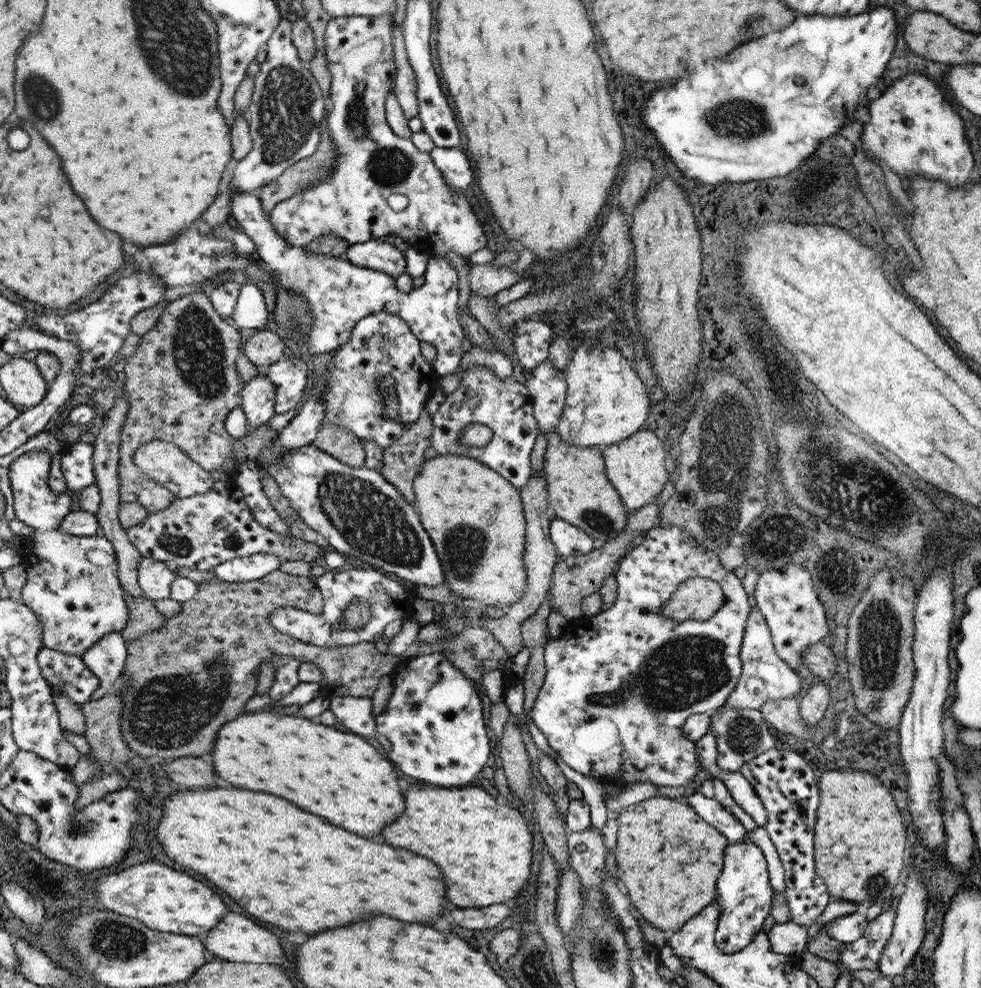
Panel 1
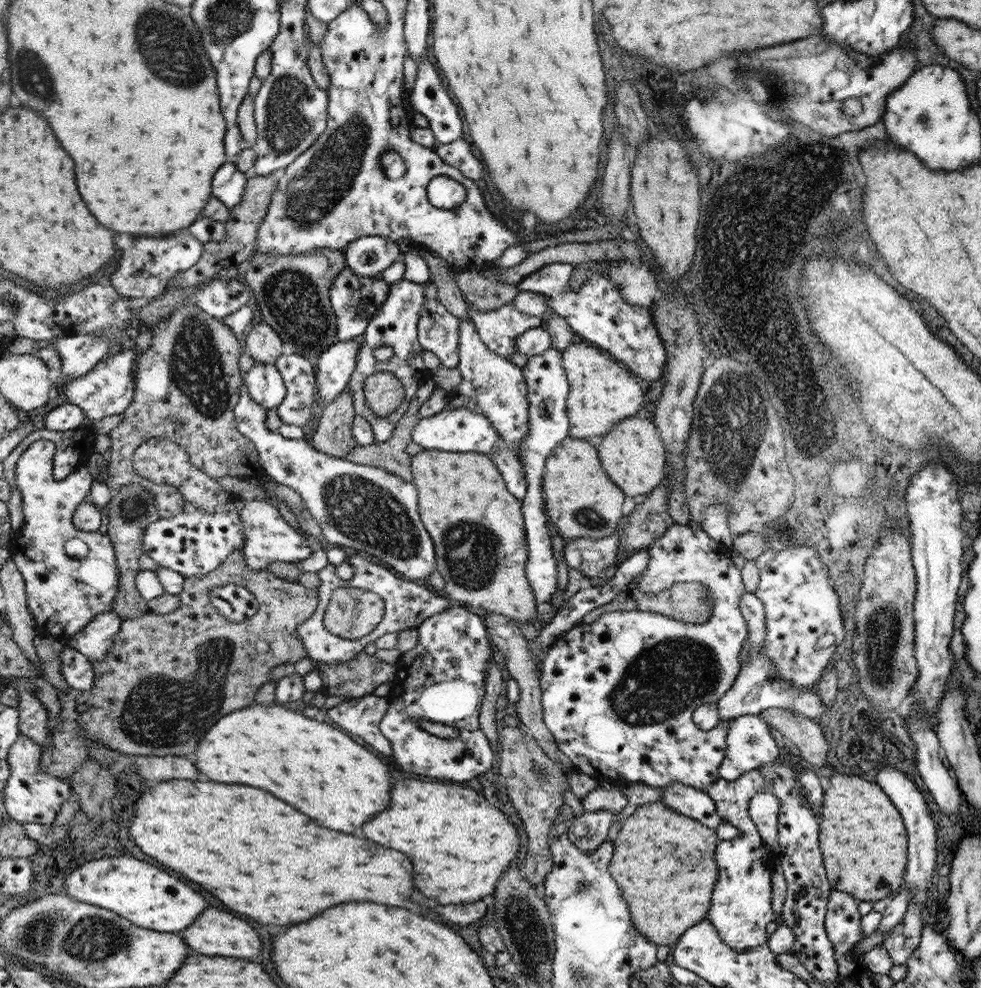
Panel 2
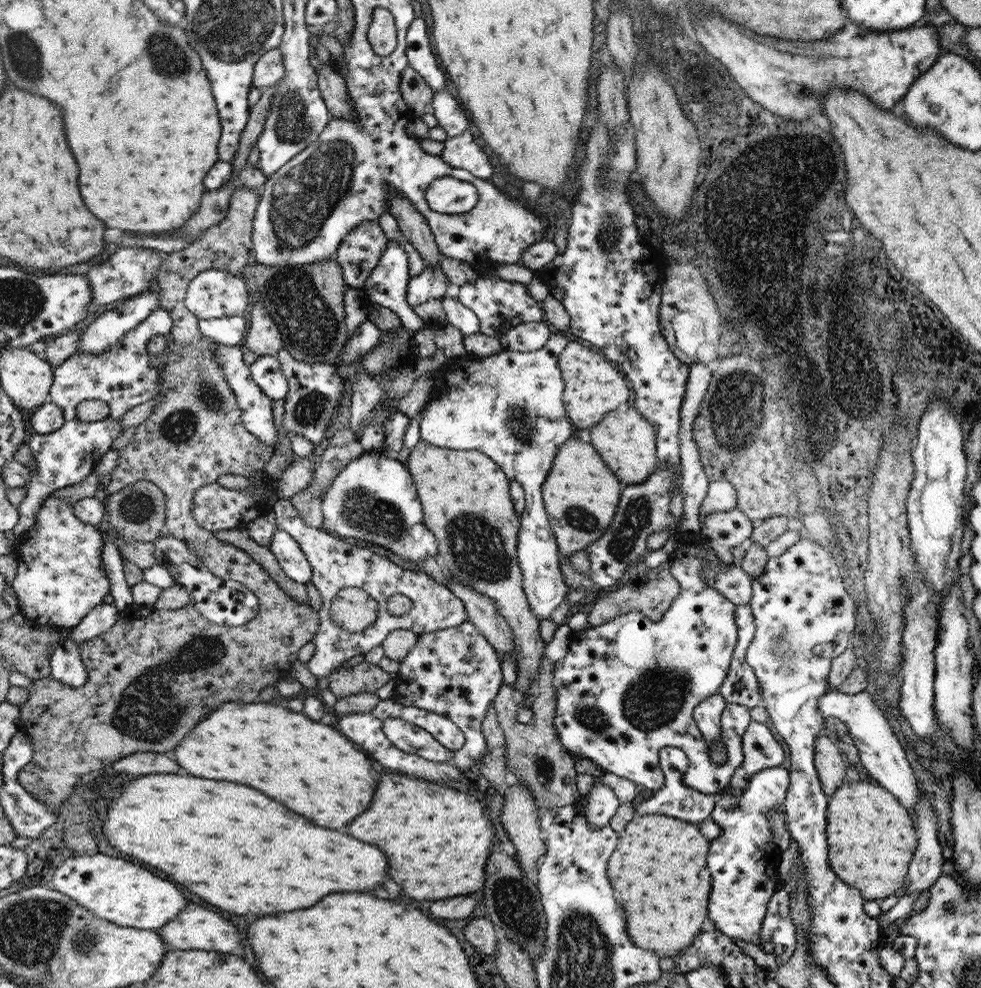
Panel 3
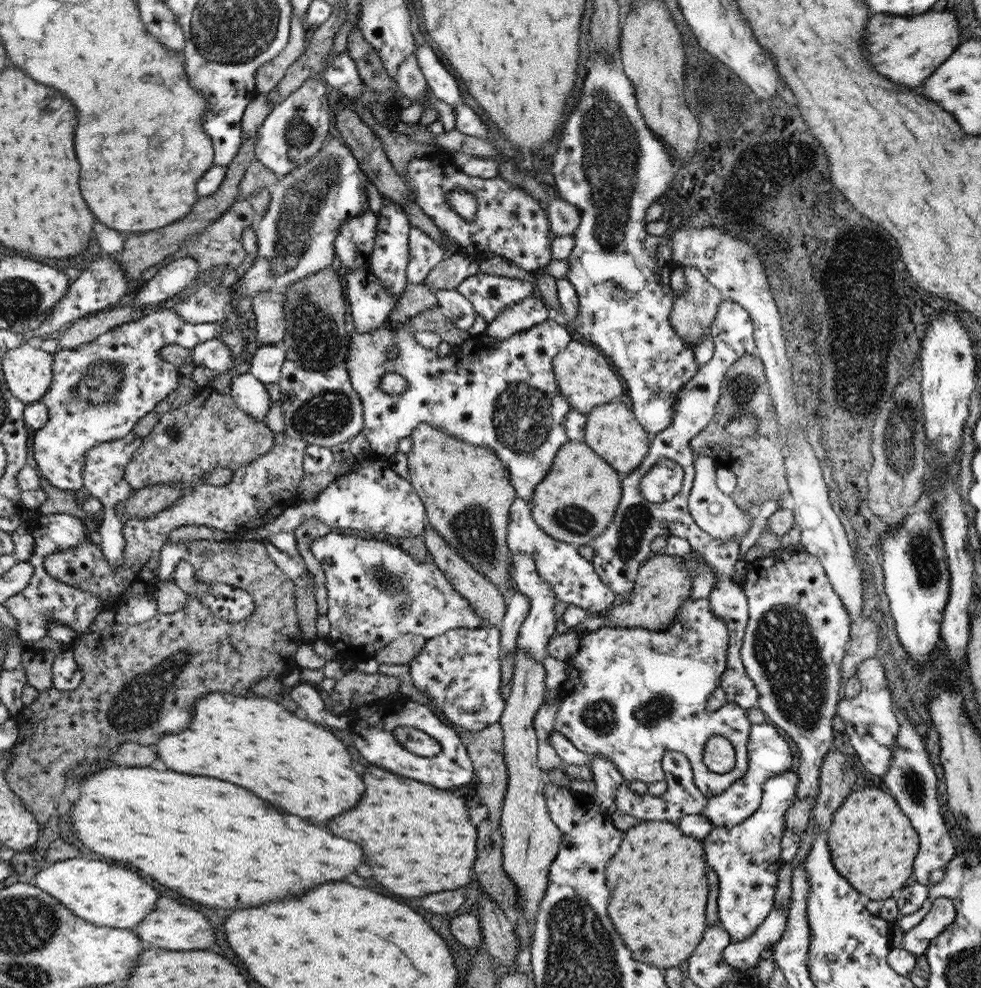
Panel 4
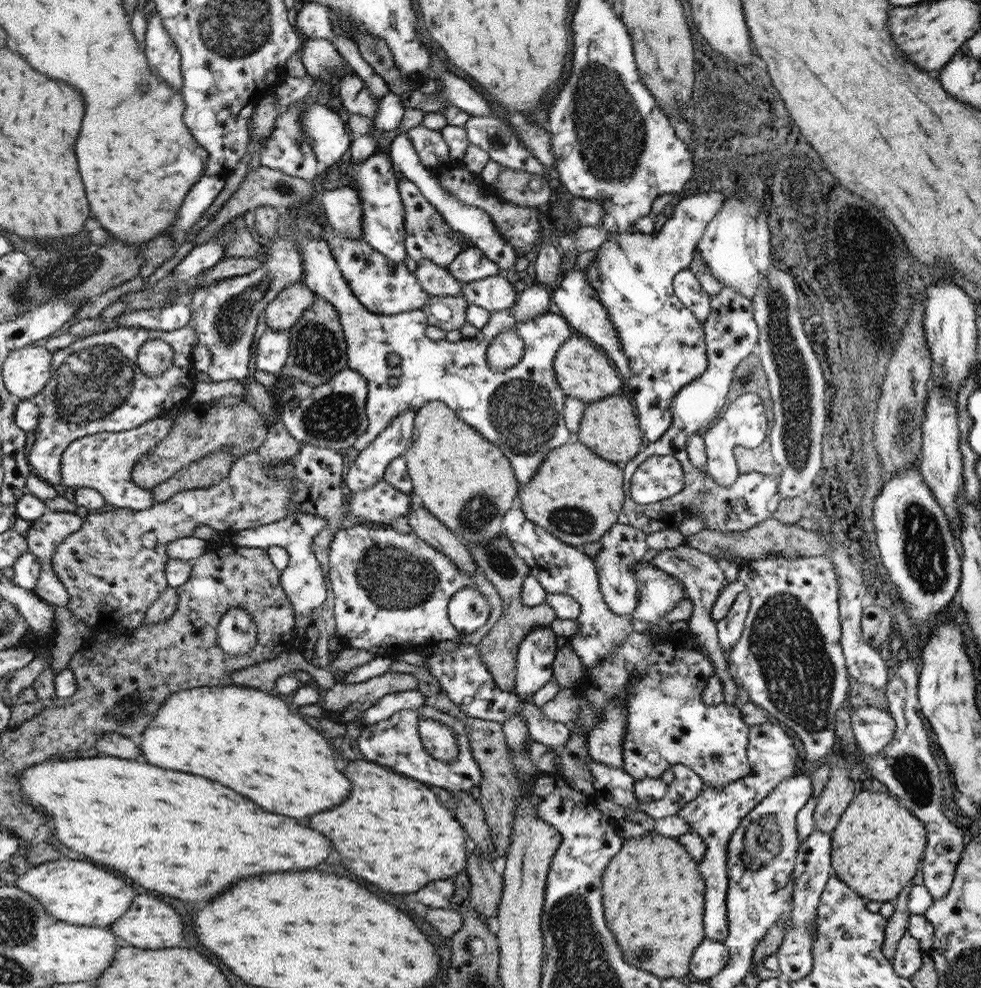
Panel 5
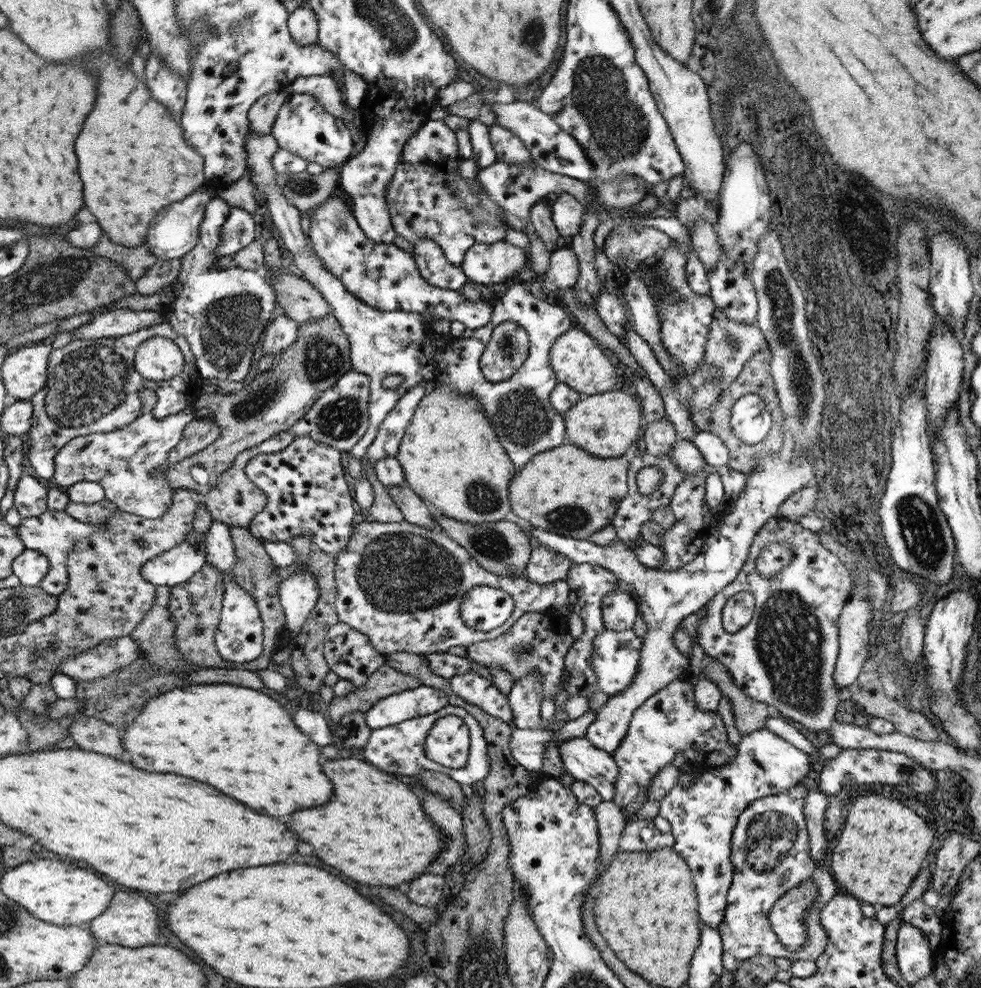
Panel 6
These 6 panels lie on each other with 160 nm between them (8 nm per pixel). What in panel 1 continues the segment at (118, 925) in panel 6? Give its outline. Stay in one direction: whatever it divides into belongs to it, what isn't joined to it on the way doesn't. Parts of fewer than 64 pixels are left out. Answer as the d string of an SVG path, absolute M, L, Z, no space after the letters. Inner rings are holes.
M228 912L228 916L224 916L222 924L218 924L218 928L212 928L208 932L204 944L206 944L208 952L212 952L214 956L218 956L222 960L254 962L254 964L280 964L280 962L284 962L284 954L282 954L278 938L272 932L260 928L258 924L254 924L234 912Z

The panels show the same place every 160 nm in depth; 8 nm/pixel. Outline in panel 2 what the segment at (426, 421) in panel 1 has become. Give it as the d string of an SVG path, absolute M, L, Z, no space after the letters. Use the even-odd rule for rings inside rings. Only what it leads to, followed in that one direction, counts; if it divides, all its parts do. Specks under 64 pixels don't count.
M377 372L365 380L365 397L377 417L397 414L404 400L403 384L391 372ZM430 379L426 384L418 387L418 392L412 398L412 402L408 407L408 410L402 415L402 418L397 420L394 427L392 436L380 443L372 443L370 446L356 445L346 456L345 459L353 462L354 464L376 465L380 468L385 468L391 473L396 473L402 480L413 483L413 474L411 471L411 455L406 453L405 448L412 441L412 433L416 428L418 421L422 418L418 416L418 409L430 398L432 391L435 389L435 382Z

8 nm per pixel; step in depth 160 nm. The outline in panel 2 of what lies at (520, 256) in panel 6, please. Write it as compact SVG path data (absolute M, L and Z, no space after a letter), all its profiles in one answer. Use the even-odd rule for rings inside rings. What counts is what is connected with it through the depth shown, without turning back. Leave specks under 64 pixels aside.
M405 278L395 283L389 293L389 298L385 300L381 310L369 320L369 324L365 328L365 335L362 336L357 368L349 380L348 388L353 398L355 414L362 416L370 423L376 443L384 442L392 436L397 420L402 418L402 415L408 410L420 384L432 379L431 369L426 368L426 349L422 348L420 338L418 338L419 318L421 318L421 310L426 300L424 285L424 283L418 284ZM380 346L390 346L393 350L392 357L382 363L374 357L374 350ZM377 372L391 372L403 384L405 397L400 403L397 414L377 417L368 406L364 392L365 380Z

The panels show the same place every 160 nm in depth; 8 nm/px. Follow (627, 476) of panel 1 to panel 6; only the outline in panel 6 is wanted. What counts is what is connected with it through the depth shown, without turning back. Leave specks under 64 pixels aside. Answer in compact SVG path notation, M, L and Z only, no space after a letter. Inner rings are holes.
M606 391L597 395L583 396L573 407L563 413L566 442L585 449L592 456L605 459L621 457L638 436L642 418L642 397L628 396L624 392Z

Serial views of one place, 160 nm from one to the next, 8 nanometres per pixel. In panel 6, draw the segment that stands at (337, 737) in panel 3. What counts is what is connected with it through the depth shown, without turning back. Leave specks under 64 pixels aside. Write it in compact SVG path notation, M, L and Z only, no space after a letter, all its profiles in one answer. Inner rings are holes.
M196 684L196 686L186 686L186 688L176 688L170 690L154 700L150 700L150 704L146 704L146 708L142 708L142 714L138 716L138 720L134 720L134 724L129 724L130 728L125 727L121 730L122 741L126 744L126 752L130 754L130 762L138 764L138 768L146 768L148 772L174 772L178 776L190 776L194 780L202 780L214 788L218 788L220 792L226 792L228 796L234 796L234 800L242 800L242 804L246 804L248 808L254 808L258 812L266 812L266 816L284 816L284 814L292 814L304 808L314 808L320 804L326 804L332 798L332 784L330 780L322 774L322 766L320 766L320 748L306 736L302 734L296 724L292 722L292 716L270 696L252 690L252 688L243 688L242 686L234 686L234 684Z

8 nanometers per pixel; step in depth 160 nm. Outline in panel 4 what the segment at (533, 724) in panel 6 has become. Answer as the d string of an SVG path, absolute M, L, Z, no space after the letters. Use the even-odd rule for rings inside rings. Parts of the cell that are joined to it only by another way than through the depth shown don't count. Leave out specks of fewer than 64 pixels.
M518 554L513 558L513 584L514 588L522 591L531 602L528 616L518 629L517 648L525 650L525 653L539 662L544 662L548 654L548 640L554 636L557 617L554 616L554 605L559 601L553 593L553 588L541 577L537 571L536 560L533 554Z

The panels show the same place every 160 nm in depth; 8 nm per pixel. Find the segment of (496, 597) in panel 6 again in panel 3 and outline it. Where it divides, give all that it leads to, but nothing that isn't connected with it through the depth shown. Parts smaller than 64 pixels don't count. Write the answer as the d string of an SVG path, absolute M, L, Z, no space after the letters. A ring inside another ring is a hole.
M469 620L457 627L420 634L414 648L401 662L394 698L402 706L414 706L448 718L465 733L465 744L460 751L450 751L444 744L421 733L415 724L401 719L384 723L385 736L403 752L427 761L450 761L462 772L471 770L486 756L483 720L500 687L506 686L502 659L487 636Z

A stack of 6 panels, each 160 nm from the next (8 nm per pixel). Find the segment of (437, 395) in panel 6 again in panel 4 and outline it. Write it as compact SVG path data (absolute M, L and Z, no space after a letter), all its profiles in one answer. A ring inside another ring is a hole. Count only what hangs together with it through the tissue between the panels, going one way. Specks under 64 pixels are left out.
M418 423L410 437L413 445L411 451L407 453L409 468L407 480L412 482L426 504L425 510L430 512L431 527L436 528L450 546L462 553L467 563L489 578L503 594L514 591L513 556L510 556L511 550L506 544L506 537L510 507L516 500L517 491L502 461L489 448L470 444L428 423Z

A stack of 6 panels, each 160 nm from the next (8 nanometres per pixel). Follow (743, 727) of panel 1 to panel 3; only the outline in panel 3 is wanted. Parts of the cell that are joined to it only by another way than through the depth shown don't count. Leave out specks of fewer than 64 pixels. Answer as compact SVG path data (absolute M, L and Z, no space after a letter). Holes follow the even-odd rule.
M750 722L749 728L742 736L742 752L745 760L737 768L729 784L731 794L741 794L749 786L751 778L766 768L780 766L784 762L784 748L772 736L768 726L762 722Z

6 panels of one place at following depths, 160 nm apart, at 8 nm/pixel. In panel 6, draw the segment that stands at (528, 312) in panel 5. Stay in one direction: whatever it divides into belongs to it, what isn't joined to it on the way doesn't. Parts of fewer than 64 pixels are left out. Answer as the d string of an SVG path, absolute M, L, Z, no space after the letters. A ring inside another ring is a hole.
M572 248L557 249L550 256L548 271L544 275L542 290L550 294L552 290L572 287L578 282L581 268L578 266L578 256Z

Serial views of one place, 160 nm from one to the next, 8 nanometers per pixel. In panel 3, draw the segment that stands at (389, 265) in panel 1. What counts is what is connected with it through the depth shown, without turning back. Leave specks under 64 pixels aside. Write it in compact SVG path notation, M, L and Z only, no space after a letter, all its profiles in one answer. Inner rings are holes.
M377 220L360 224L337 248L335 259L342 265L346 284L352 288L362 287L382 258L389 240Z

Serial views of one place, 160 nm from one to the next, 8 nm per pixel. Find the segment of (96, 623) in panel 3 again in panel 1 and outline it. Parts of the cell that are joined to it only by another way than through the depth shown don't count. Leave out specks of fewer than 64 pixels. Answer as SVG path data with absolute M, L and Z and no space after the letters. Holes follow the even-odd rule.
M111 632L102 636L97 643L85 650L81 656L84 664L90 671L100 678L116 682L124 672L124 661L126 660L125 637L122 632Z

